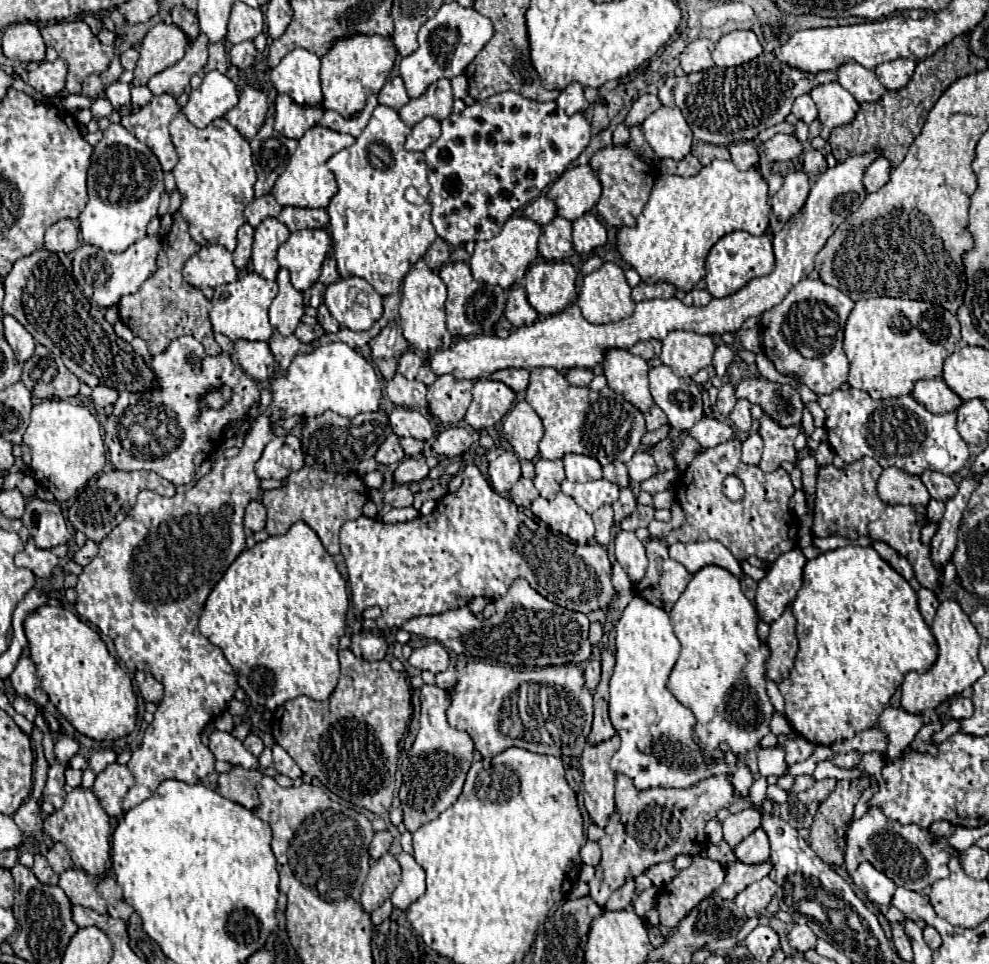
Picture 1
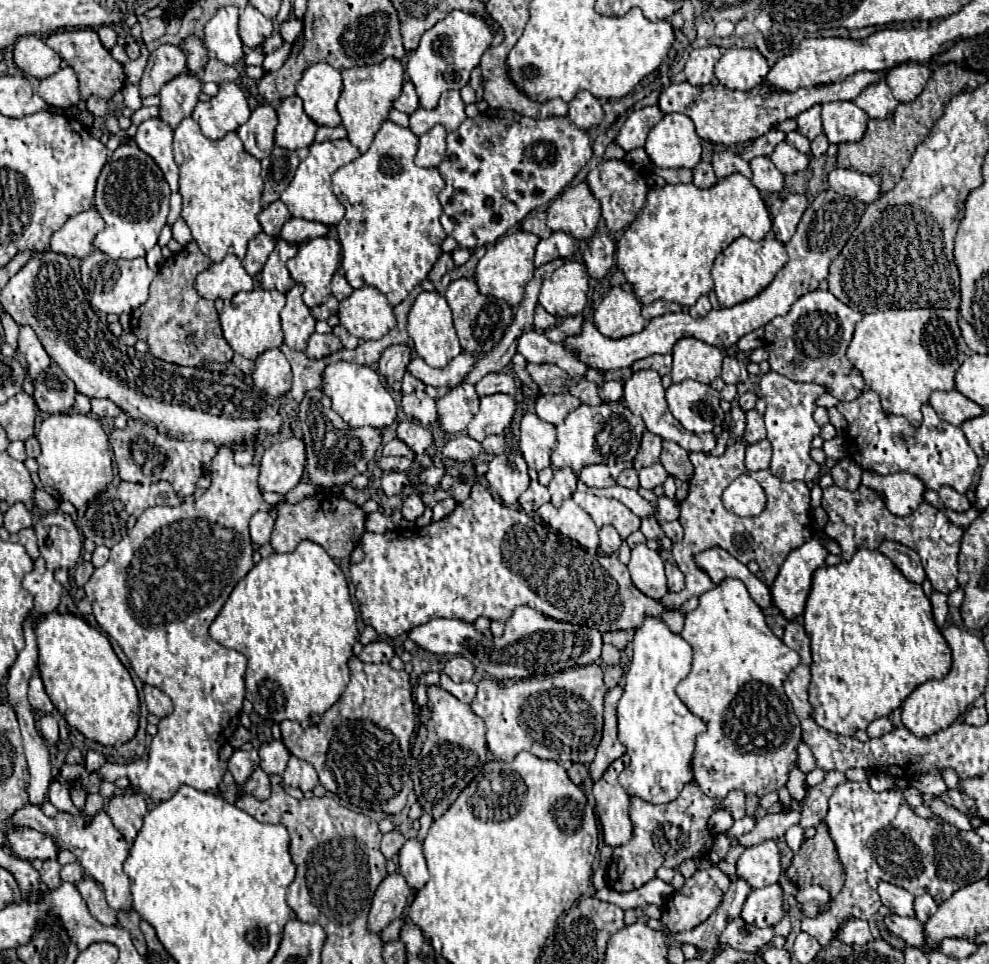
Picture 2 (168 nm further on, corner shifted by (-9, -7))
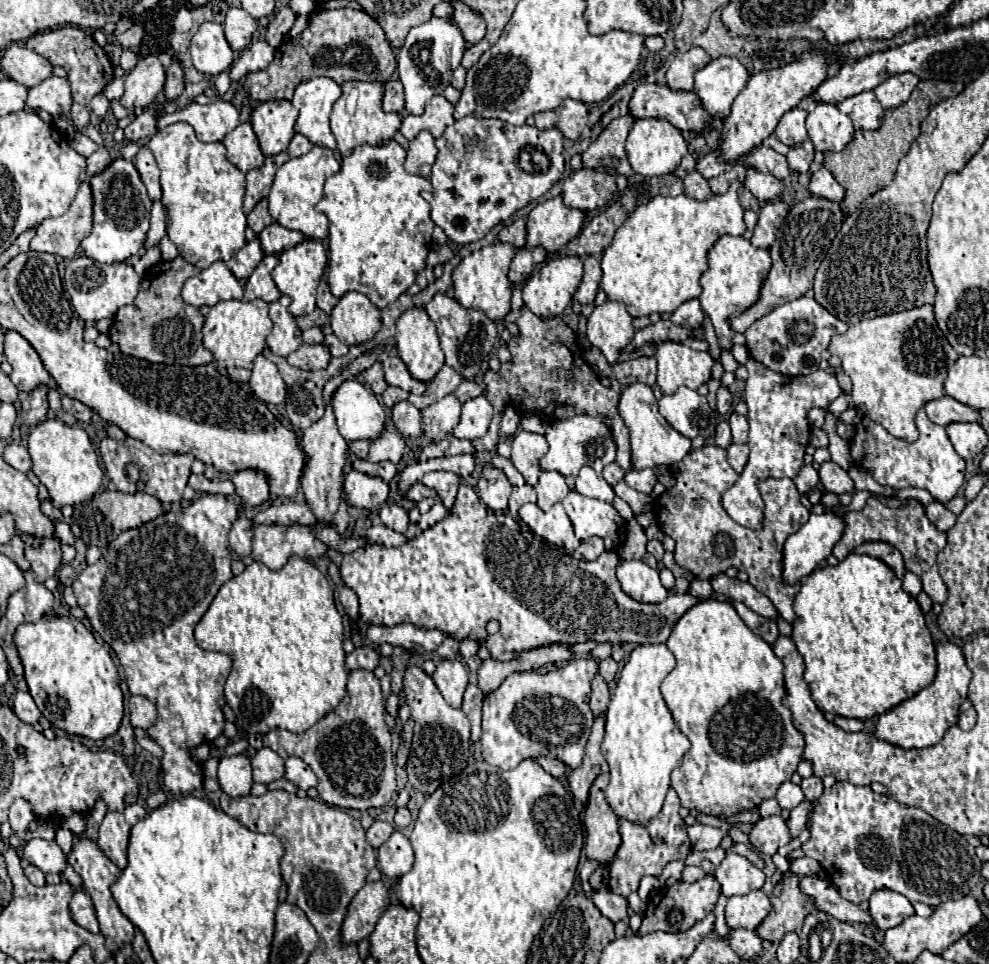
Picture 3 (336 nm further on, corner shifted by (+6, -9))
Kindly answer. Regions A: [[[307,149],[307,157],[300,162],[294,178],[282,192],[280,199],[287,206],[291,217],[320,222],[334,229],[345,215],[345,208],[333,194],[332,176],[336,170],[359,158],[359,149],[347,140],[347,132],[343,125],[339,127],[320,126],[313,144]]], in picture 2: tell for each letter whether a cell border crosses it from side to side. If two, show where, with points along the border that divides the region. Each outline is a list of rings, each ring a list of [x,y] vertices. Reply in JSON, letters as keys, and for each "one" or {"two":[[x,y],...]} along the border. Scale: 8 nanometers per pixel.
{"A":{"two":[[346,139],[330,140],[314,141]]}}

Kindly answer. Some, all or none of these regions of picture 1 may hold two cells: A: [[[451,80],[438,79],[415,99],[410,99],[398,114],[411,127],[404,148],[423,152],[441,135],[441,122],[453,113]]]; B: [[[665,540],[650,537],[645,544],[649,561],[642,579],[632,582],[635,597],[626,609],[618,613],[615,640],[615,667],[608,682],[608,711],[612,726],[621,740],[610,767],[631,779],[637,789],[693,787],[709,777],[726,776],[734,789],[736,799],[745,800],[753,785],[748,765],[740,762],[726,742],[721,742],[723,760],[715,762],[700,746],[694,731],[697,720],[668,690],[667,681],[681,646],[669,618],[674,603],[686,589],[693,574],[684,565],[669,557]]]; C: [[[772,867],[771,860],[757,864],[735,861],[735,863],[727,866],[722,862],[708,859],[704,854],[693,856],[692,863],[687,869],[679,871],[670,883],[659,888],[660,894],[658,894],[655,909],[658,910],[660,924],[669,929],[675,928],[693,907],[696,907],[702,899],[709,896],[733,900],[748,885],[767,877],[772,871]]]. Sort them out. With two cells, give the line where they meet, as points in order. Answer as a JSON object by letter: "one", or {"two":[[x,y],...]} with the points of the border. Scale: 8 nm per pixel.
{"A":{"two":[[441,121],[429,115],[424,116],[411,127]]},"B":{"two":[[635,596],[645,598],[668,613]]},"C":{"two":[[726,865],[724,868],[724,878],[713,895]]}}

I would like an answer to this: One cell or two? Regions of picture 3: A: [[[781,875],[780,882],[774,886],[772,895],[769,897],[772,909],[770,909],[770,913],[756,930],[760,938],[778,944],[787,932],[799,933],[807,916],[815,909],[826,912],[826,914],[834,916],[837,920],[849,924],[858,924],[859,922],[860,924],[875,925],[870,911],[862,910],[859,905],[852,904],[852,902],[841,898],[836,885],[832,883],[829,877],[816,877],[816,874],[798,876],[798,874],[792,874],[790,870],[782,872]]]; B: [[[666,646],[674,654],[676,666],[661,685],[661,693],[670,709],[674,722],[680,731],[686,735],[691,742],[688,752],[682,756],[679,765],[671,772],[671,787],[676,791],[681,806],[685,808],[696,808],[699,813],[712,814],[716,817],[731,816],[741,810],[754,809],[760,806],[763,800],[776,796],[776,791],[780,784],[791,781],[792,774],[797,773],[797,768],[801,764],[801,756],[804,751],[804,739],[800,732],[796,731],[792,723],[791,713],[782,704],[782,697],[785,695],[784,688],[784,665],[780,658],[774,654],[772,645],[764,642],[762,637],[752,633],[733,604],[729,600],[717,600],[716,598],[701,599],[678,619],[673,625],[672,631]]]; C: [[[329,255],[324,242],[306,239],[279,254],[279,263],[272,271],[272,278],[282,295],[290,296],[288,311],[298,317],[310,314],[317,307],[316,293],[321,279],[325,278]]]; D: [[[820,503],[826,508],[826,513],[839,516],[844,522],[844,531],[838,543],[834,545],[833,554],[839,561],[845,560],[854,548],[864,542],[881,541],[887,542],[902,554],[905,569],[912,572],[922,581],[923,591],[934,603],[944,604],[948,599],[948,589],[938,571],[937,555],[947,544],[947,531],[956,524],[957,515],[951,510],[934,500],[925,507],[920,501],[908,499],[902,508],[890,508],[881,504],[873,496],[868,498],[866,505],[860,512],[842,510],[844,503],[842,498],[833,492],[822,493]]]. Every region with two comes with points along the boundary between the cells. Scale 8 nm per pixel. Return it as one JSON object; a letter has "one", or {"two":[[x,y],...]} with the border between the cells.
{"A":{"two":[[803,876],[800,886],[813,899],[816,908]]},"B":"one","C":"one","D":{"two":[[925,507],[925,515],[946,532]]}}

